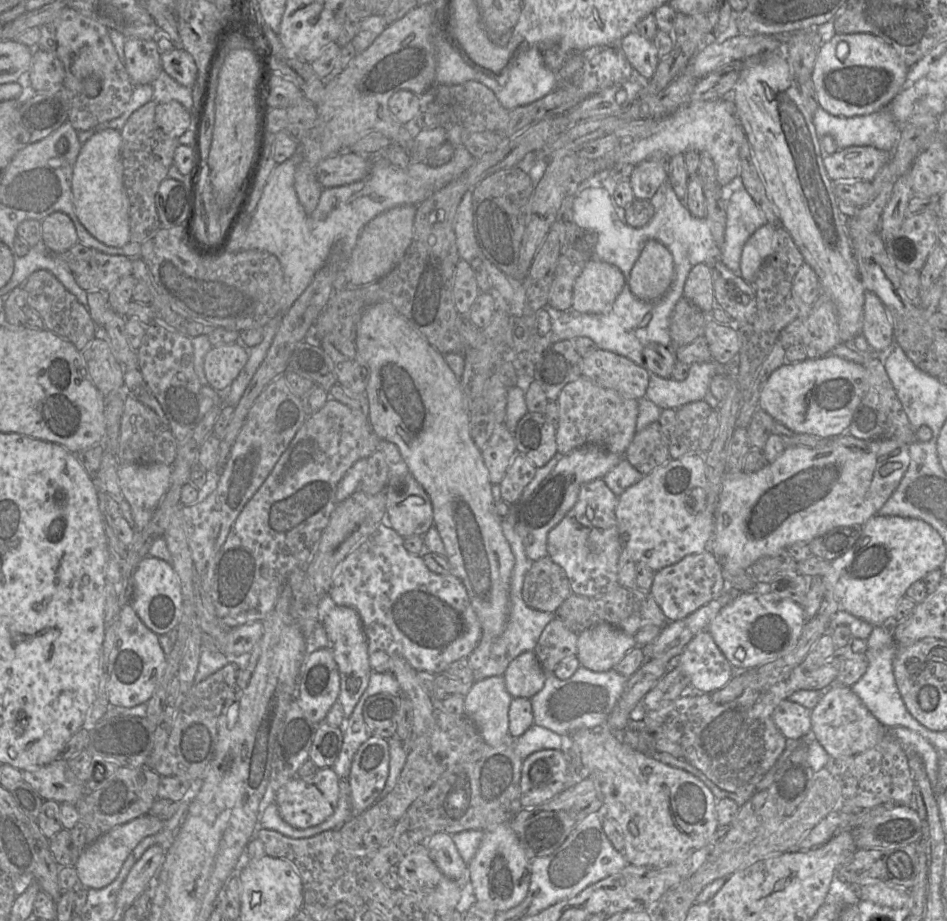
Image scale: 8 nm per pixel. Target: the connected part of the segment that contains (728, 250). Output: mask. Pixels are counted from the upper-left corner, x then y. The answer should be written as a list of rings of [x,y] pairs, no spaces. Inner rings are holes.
[[[745,188],[729,196],[726,202],[726,225],[721,261],[733,273],[740,275],[744,245],[752,234],[766,223],[765,214]]]

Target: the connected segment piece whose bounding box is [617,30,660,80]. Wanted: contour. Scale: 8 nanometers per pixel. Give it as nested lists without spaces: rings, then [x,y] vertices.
[[[632,30],[620,40],[617,46],[632,66],[635,75],[645,80],[650,80],[654,76],[660,59],[653,41]]]

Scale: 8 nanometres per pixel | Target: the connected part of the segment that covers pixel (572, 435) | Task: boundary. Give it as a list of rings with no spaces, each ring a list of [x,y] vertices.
[[[580,376],[563,387],[556,402],[559,408],[557,452],[565,455],[582,446],[597,445],[612,453],[624,455],[636,434],[638,400],[626,398]]]

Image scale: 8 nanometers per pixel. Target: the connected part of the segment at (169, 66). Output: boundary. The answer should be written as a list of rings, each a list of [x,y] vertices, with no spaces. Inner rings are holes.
[[[175,46],[161,54],[162,70],[182,86],[192,88],[197,78],[197,66],[190,53]]]

